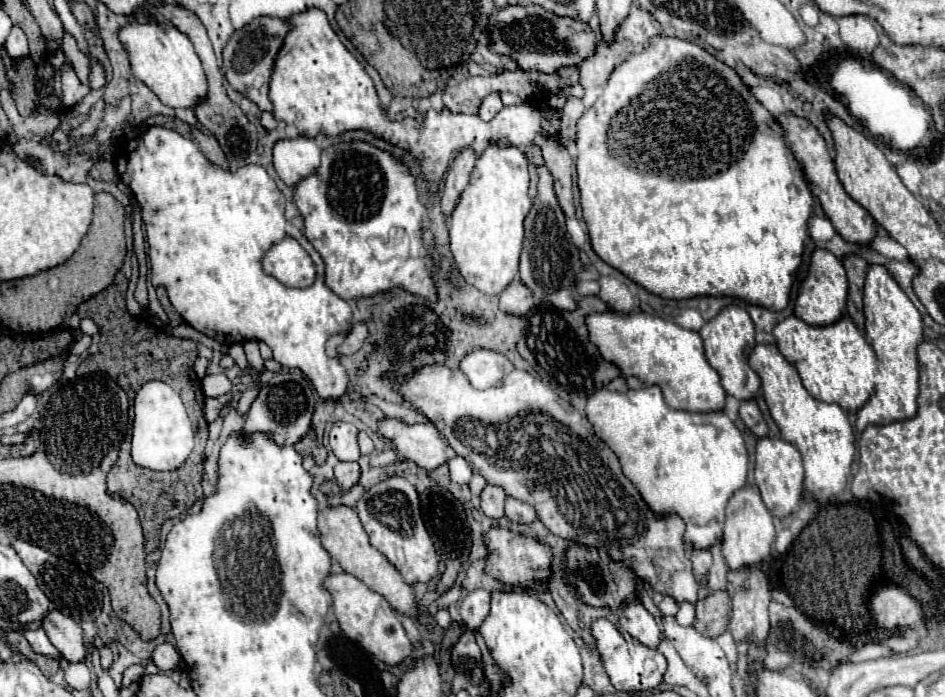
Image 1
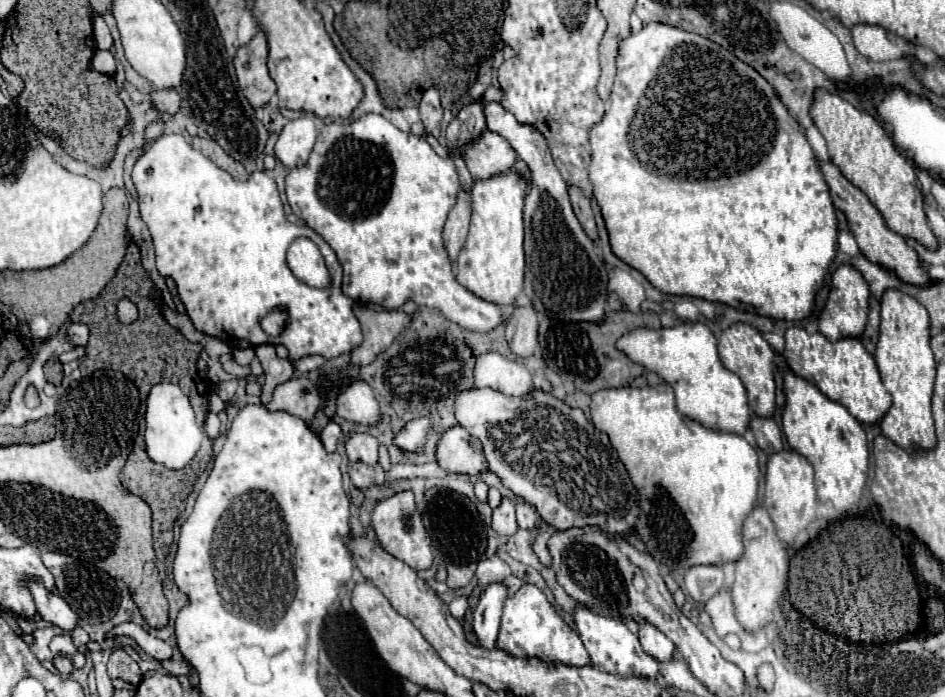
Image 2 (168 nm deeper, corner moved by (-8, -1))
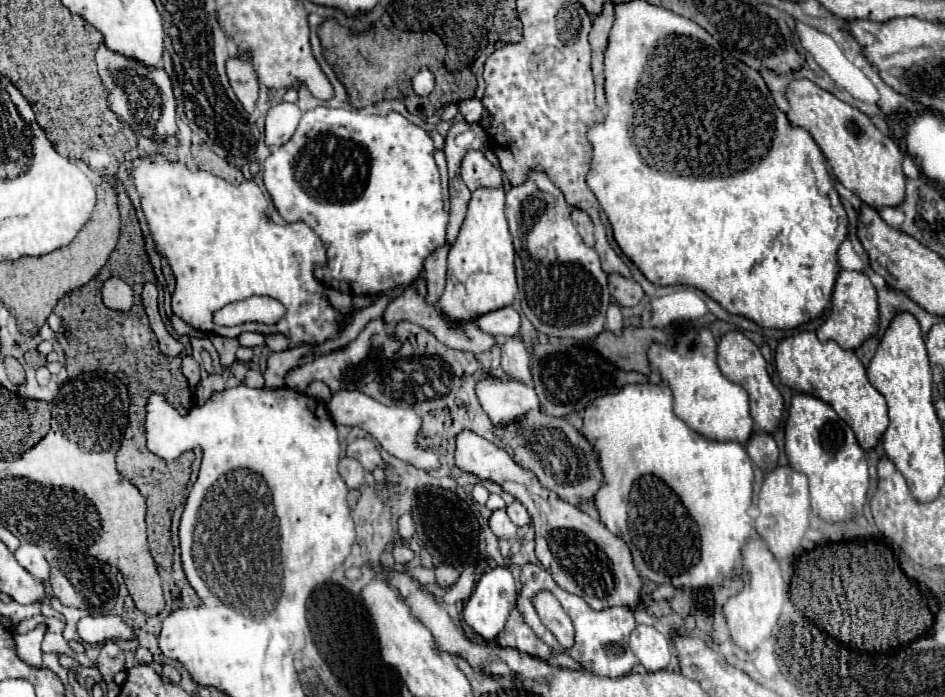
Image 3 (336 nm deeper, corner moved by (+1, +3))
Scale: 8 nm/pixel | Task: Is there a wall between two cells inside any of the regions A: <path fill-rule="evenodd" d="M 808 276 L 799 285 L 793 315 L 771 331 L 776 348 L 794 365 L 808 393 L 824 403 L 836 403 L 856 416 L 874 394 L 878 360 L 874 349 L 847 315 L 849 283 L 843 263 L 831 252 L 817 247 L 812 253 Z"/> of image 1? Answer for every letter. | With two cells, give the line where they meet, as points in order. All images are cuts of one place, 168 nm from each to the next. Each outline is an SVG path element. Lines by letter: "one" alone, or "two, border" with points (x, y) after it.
A: two, border (793, 314), (813, 326), (824, 326), (834, 322), (844, 313), (846, 314)

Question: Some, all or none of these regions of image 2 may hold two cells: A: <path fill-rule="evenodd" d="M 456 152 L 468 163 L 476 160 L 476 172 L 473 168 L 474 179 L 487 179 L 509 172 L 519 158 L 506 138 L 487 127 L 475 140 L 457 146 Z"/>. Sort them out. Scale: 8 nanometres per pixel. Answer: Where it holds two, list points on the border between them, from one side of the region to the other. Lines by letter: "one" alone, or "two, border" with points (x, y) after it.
A: one

